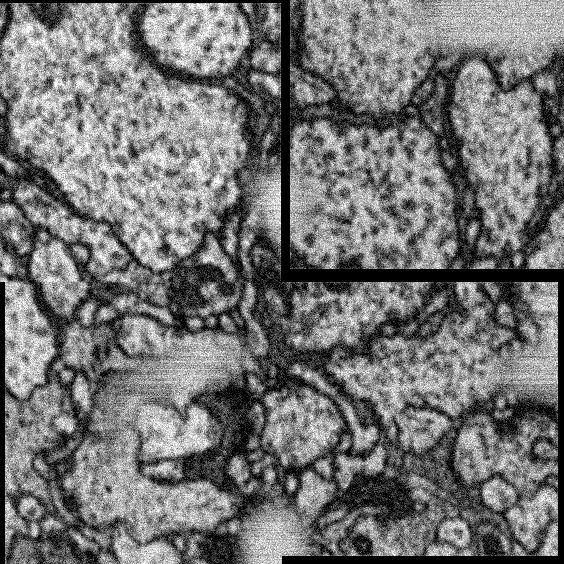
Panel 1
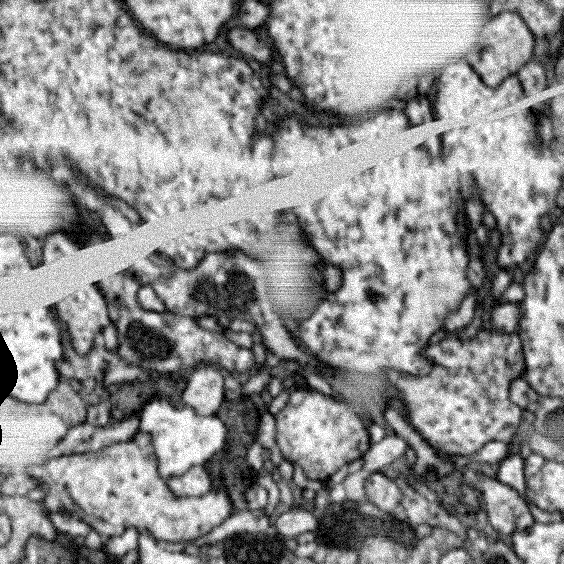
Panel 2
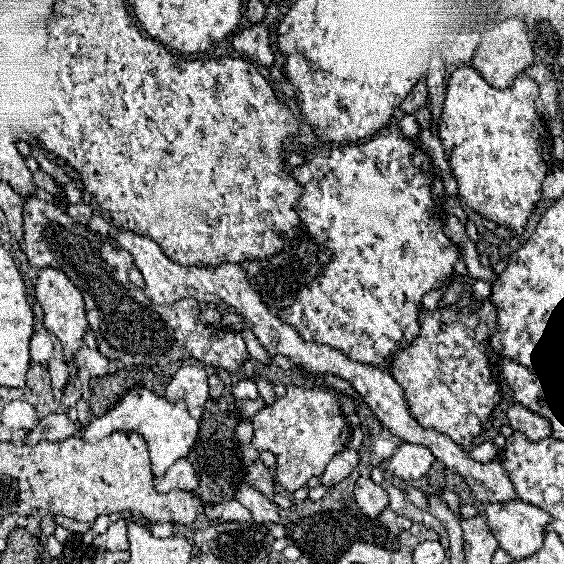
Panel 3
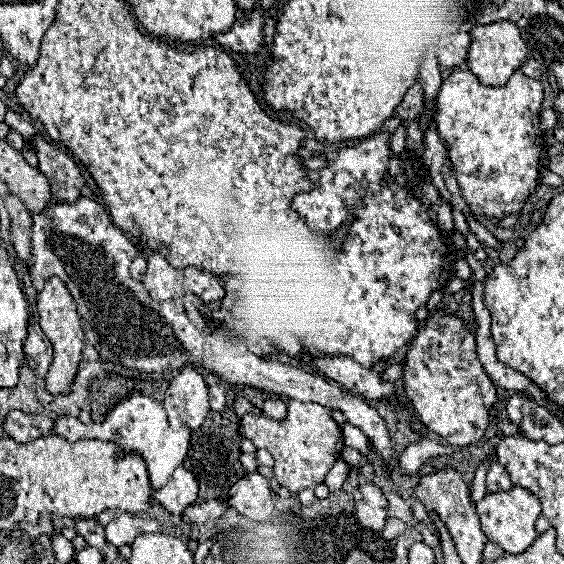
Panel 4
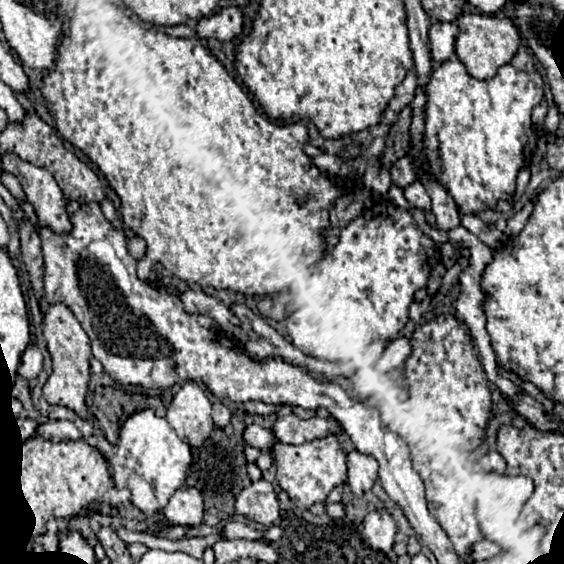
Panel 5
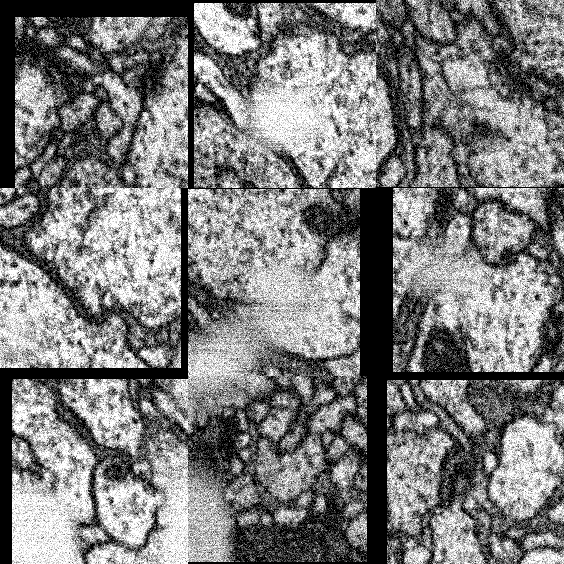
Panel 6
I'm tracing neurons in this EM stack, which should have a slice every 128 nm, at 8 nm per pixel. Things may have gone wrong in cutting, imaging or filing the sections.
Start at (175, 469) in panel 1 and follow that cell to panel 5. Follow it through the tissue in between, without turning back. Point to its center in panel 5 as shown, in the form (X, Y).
(186, 508)

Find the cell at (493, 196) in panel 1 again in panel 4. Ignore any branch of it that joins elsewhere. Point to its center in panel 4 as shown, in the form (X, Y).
(492, 135)

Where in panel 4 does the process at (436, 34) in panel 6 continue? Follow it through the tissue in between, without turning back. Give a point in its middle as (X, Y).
(29, 185)

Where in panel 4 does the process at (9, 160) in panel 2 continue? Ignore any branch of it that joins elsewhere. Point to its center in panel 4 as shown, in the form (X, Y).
(22, 219)

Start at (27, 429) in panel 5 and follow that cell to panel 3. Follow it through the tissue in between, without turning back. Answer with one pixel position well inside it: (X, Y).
(54, 427)

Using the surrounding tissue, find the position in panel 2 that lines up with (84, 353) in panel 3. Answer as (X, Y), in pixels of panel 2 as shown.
(100, 368)

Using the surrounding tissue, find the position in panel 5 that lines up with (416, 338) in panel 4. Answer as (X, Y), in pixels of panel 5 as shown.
(410, 331)

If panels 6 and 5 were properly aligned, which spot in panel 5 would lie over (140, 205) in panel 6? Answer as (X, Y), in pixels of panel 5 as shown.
(330, 18)

